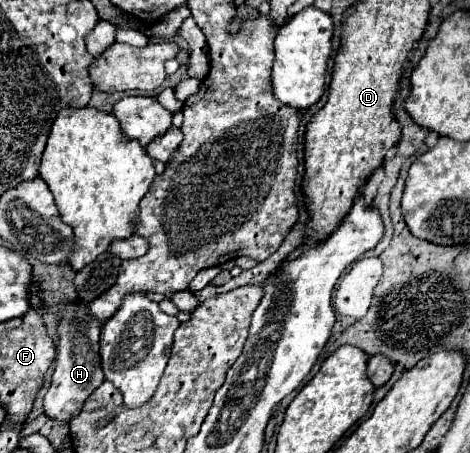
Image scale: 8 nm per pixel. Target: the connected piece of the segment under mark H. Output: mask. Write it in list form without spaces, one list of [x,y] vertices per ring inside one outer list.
[[[81,301],[59,305],[59,311],[63,315],[57,335],[59,335],[59,345],[57,345],[57,369],[53,373],[53,385],[49,387],[45,395],[45,415],[49,419],[55,419],[59,423],[69,423],[81,413],[83,403],[87,397],[105,381],[103,369],[101,369],[101,359],[99,359],[99,333],[101,325],[97,319],[93,319],[87,311],[87,305]]]

